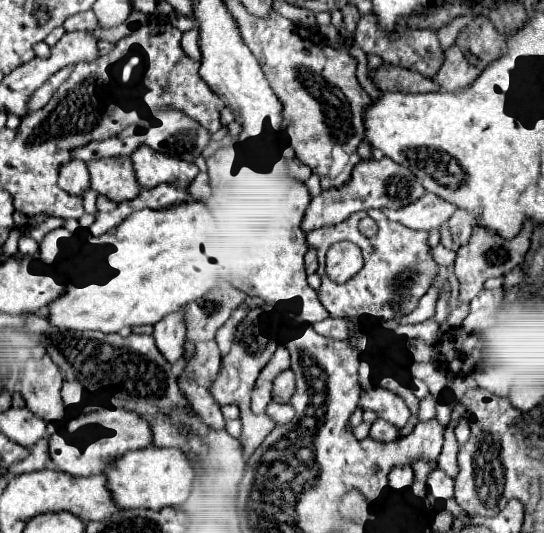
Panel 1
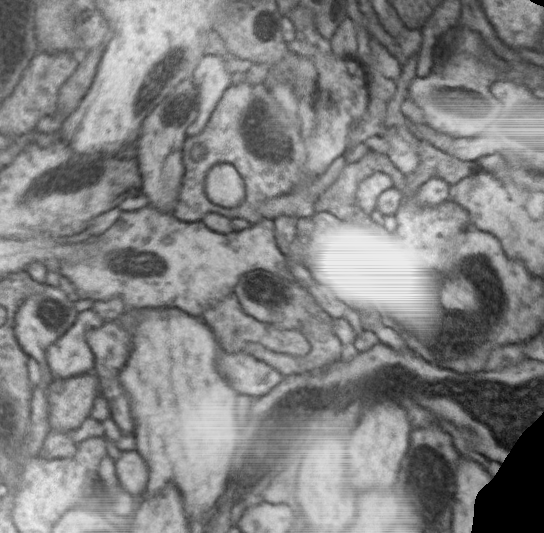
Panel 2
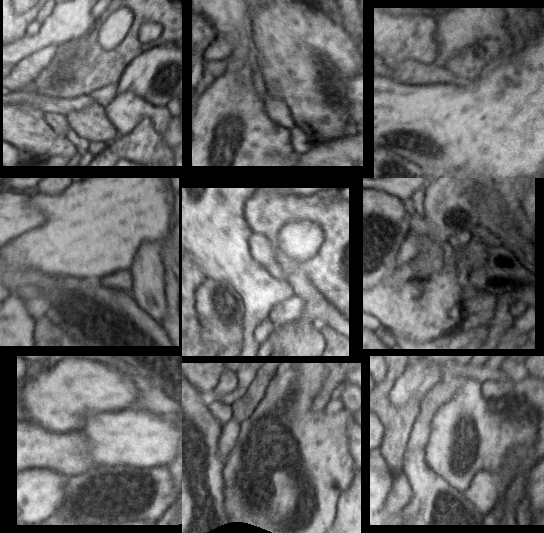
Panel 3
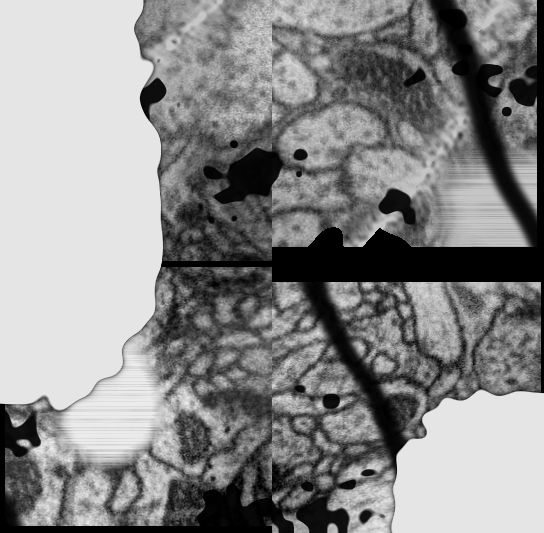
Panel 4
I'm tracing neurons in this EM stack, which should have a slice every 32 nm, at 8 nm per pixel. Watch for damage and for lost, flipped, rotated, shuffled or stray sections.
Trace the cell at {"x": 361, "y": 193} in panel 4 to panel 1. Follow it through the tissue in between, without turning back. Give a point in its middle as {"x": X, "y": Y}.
{"x": 160, "y": 477}

